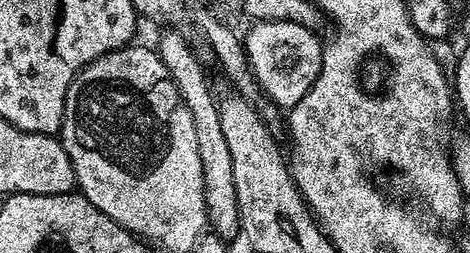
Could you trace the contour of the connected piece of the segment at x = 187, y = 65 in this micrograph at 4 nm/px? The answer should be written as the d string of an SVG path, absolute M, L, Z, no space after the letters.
M166 28L158 38L156 49L162 57L164 68L168 68L170 79L176 84L182 102L192 112L192 124L196 127L196 148L200 148L200 162L204 168L206 189L206 216L212 223L217 237L239 237L240 208L236 200L236 180L232 180L232 152L228 152L228 140L224 140L224 128L220 125L219 99L210 91L210 82L196 51L178 28Z

